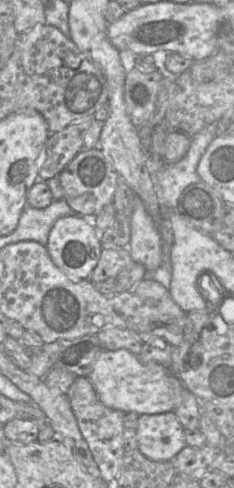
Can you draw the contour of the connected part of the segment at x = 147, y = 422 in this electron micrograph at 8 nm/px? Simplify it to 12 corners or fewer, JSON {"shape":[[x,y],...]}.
{"shape":[[174,411],[140,415],[138,450],[172,461],[186,446]]}

